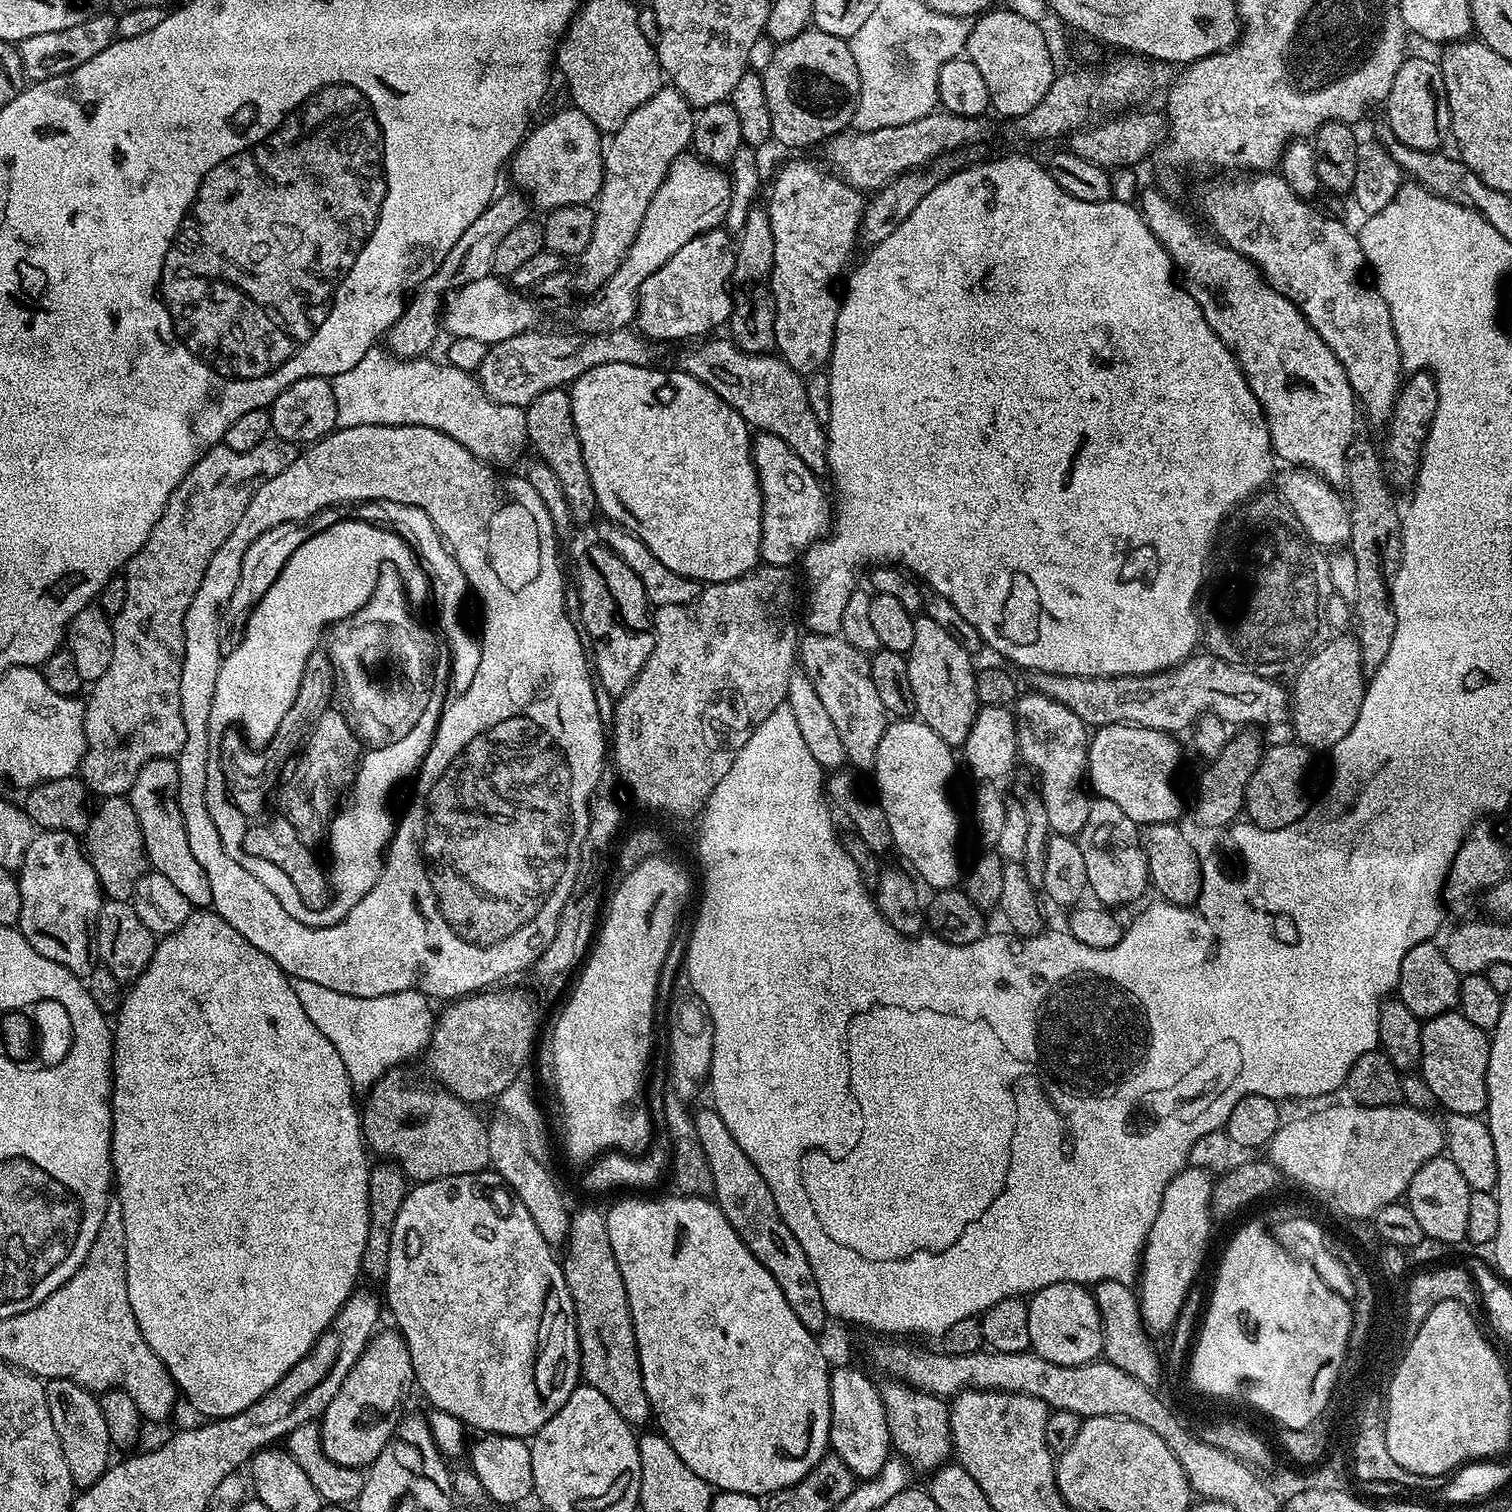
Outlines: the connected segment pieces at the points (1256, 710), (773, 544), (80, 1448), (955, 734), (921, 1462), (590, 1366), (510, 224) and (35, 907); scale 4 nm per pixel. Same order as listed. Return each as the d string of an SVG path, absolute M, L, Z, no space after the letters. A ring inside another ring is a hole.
M1193 654L1164 672L1148 676L1071 676L1032 672L1035 691L1062 702L1089 726L1137 724L1169 734L1191 729L1204 713L1212 713L1228 726L1267 726L1288 720L1290 692L1276 678L1259 676L1251 668L1240 668L1211 654Z
M761 431L753 439L752 461L762 494L761 561L792 566L795 560L797 563L803 557L811 544L821 539L830 520L830 496L828 500L820 485L821 477L808 469L802 458L782 438L772 433Z
M52 1379L45 1383L47 1406L55 1433L59 1436L62 1452L70 1469L73 1485L80 1490L90 1487L109 1467L112 1447L109 1430L102 1415L100 1401L95 1393L70 1379Z
M923 614L914 619L914 646L907 652L910 686L914 686L916 716L924 721L942 742L962 746L970 734L970 726L978 711L976 673L973 657L934 618Z
M892 1378L879 1385L880 1397L886 1410L888 1433L892 1439L891 1447L909 1467L917 1473L931 1474L949 1463L953 1455L952 1431L948 1425L949 1405L941 1397L931 1396L929 1392L919 1392L911 1384Z
M580 1208L571 1213L571 1218L566 1247L563 1249L564 1256L562 1252L562 1267L566 1286L570 1290L572 1301L576 1303L576 1342L580 1346L580 1374L583 1383L598 1390L602 1398L606 1398L606 1402L610 1402L610 1406L614 1406L614 1410L618 1410L618 1414L622 1414L622 1418L628 1424L639 1426L647 1420L649 1423L652 1407L646 1398L626 1282L622 1282L622 1274L618 1270L618 1262L610 1246L605 1213L596 1208Z
M511 190L503 196L497 195L466 230L462 230L462 238L450 246L450 254L442 258L438 270L430 274L420 284L419 288L411 293L410 299L404 305L404 312L392 323L391 328L386 333L387 351L394 356L411 358L423 357L431 353L432 343L436 340L436 335L442 332L442 305L449 292L466 286L466 282L478 282L478 278L486 278L493 275L492 263L494 262L494 250L498 250L498 242L514 230L524 220L529 219L530 204L519 191Z
M37 831L19 866L18 879L22 898L18 930L24 935L26 942L30 942L30 946L34 946L34 950L38 950L42 958L50 958L50 962L66 966L74 975L87 978L94 967L94 933L102 893L83 843L71 832Z

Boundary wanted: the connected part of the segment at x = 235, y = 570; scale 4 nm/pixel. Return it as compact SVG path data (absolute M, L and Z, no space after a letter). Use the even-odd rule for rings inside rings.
M362 425L362 426L354 426L354 427L353 427L353 428L339 428L339 427L337 427L337 428L336 428L336 429L335 429L335 430L333 430L333 431L331 431L331 432L329 432L329 433L328 433L328 435L327 435L327 436L325 436L325 437L324 437L324 439L322 439L322 440L317 440L317 441L316 441L316 443L315 443L315 444L313 444L313 445L311 445L311 446L308 446L308 447L305 447L305 448L304 448L304 449L303 449L303 451L301 451L301 452L300 452L300 453L299 453L299 454L297 454L297 455L296 455L296 457L295 457L295 458L294 458L294 462L290 462L290 466L286 466L286 470L282 470L282 474L277 474L277 475L276 475L276 477L274 477L274 478L270 478L270 482L266 482L266 483L265 483L265 484L263 484L263 485L262 485L262 487L260 487L260 488L259 488L259 490L257 490L257 491L256 491L256 493L255 493L255 494L254 494L254 498L250 498L250 506L246 506L246 510L245 510L245 511L244 511L244 513L243 513L243 514L242 514L242 518L241 518L241 519L240 519L240 521L239 521L239 522L238 522L238 526L234 526L234 530L230 530L230 538L226 538L226 542L222 542L222 546L218 546L218 550L214 550L214 558L210 558L210 566L206 566L206 574L205 574L205 575L204 575L204 577L203 577L203 578L202 578L202 586L198 586L198 594L194 594L194 602L190 602L190 610L186 610L186 618L185 618L185 619L184 619L184 661L183 661L183 662L182 662L182 686L181 686L181 687L180 687L180 697L181 697L181 698L182 698L182 722L186 722L186 742L182 742L182 750L181 750L181 751L180 751L180 755L179 755L179 756L177 756L177 757L175 757L175 762L176 762L176 765L177 765L177 766L178 766L178 794L177 794L177 795L176 795L176 797L177 797L177 798L178 798L178 806L179 806L179 807L180 807L180 809L181 809L181 810L182 810L182 822L183 822L183 823L184 823L184 825L185 825L185 826L186 826L186 838L187 838L187 839L188 839L188 840L189 840L189 841L190 841L190 854L194 854L194 859L196 859L196 860L197 860L197 862L199 862L199 864L201 864L201 866L202 866L202 870L206 870L206 878L207 878L207 880L208 880L208 881L209 881L209 882L210 882L210 894L211 894L211 895L212 895L212 908L213 908L213 909L214 909L214 911L215 911L215 912L217 912L217 914L218 914L218 915L220 915L220 916L221 916L221 917L222 917L222 918L226 918L226 922L230 922L230 926L234 926L234 930L238 930L238 934L242 934L242 938L246 938L246 942L250 942L250 946L258 946L258 950L262 950L262 954L266 954L266 955L267 955L267 956L268 956L268 957L269 957L269 958L271 958L271 959L272 959L272 961L274 961L274 963L275 963L275 964L276 964L276 965L277 965L277 966L279 966L279 967L280 967L280 968L281 968L281 970L283 970L283 972L284 972L284 973L286 973L286 975L287 975L287 976L288 976L288 977L290 977L290 978L306 978L306 979L307 979L307 980L308 980L308 981L309 981L309 982L318 982L318 983L320 983L320 985L321 985L321 986L326 986L326 987L328 987L328 988L329 988L329 989L330 989L330 990L338 990L338 991L339 991L339 992L341 992L341 993L342 993L342 994L354 994L354 995L355 995L355 996L357 996L357 997L358 997L358 998L374 998L374 997L375 997L375 996L381 996L381 995L382 995L382 994L394 994L394 993L395 993L395 992L401 992L401 991L402 991L402 990L410 990L410 989L411 989L411 988L414 988L414 989L416 989L416 991L418 991L418 992L422 992L422 993L424 993L424 995L425 995L425 996L427 996L427 997L429 997L429 998L437 998L437 997L436 997L436 996L441 996L441 998L442 998L442 999L444 999L444 1002L451 1002L451 1001L453 1001L453 1000L455 1000L455 999L457 999L457 998L459 998L459 997L462 997L462 996L466 996L466 995L469 995L469 994L471 994L471 993L473 993L473 992L478 992L478 991L481 991L481 990L484 990L484 989L487 989L487 988L488 988L488 987L489 987L489 986L496 986L496 985L499 985L499 984L496 984L496 983L498 983L498 982L499 982L499 980L504 980L504 979L506 979L506 978L507 978L507 976L512 976L512 975L514 975L514 974L515 974L515 972L520 972L520 971L522 971L522 970L523 970L523 968L528 968L528 969L531 969L531 968L532 968L532 967L533 967L533 965L535 965L535 963L536 963L536 961L537 961L537 960L539 960L539 958L540 958L540 956L541 956L541 954L543 954L543 953L544 953L544 951L545 951L545 950L546 950L546 946L550 946L550 942L551 942L551 941L552 941L552 939L553 939L553 938L554 938L554 934L555 934L555 933L556 933L556 927L557 927L557 926L558 926L558 918L559 918L559 917L560 917L560 915L561 915L561 914L562 914L562 906L566 906L566 898L570 898L570 890L571 890L571 889L572 889L572 887L573 887L573 886L574 886L574 878L575 878L575 877L576 877L576 871L577 871L577 870L578 870L578 858L579 858L579 857L580 857L580 851L581 851L581 850L582 850L582 842L583 842L583 841L584 841L584 839L585 839L585 838L586 838L586 826L587 826L587 825L588 825L588 803L590 803L590 802L591 802L591 801L592 801L592 792L593 792L593 790L594 790L594 789L595 789L595 788L596 788L596 787L597 787L597 786L598 786L598 782L599 782L599 781L600 781L600 777L601 777L601 776L603 776L603 775L605 775L605 772L606 772L606 768L604 768L604 760L605 760L605 764L606 764L606 725L605 725L605 724L604 724L604 723L602 723L602 721L600 721L600 715L599 715L599 714L598 714L598 702L594 702L594 676L593 676L593 673L592 673L592 672L591 672L591 671L590 671L590 660L589 660L589 657L588 657L588 656L587 656L587 655L586 655L586 644L585 644L585 641L584 641L584 640L583 640L583 639L582 639L582 636L581 636L581 633L580 633L580 632L579 632L579 631L578 631L578 628L577 628L577 625L576 625L576 624L575 624L575 623L574 623L574 620L573 620L573 624L574 624L574 625L572 625L572 620L571 620L571 618L570 618L570 617L568 617L568 608L567 608L567 606L566 606L566 605L564 605L564 572L563 572L563 570L562 570L562 569L560 569L560 560L559 560L559 558L558 558L558 557L556 557L556 547L558 547L558 541L557 541L557 539L556 539L556 534L555 534L555 526L554 526L554 524L553 524L553 523L552 523L552 522L551 522L551 518L550 518L550 513L549 513L549 511L548 511L548 510L547 510L547 508L546 508L546 505L545 505L545 503L544 503L544 502L542 502L542 498L540 498L540 497L539 497L539 494L538 494L538 491L536 491L536 490L534 490L534 488L533 488L533 487L532 487L532 486L531 486L531 484L530 484L530 482L529 482L529 481L528 481L528 480L527 480L527 479L525 479L525 477L524 477L524 476L523 476L523 475L520 475L520 474L518 474L518 476L503 476L503 474L505 474L505 473L504 473L504 472L503 472L503 471L500 471L500 470L497 470L497 469L496 469L496 468L495 468L495 467L493 467L493 465L491 465L491 464L487 464L487 463L484 463L484 461L482 461L482 460L480 460L480 459L479 459L479 458L478 458L478 457L475 457L475 456L474 456L474 454L473 454L473 453L471 453L471 452L470 452L470 450L468 450L468 449L466 449L466 447L465 447L465 446L462 446L462 445L460 445L460 444L459 444L459 443L458 443L458 442L457 442L457 441L455 441L455 440L454 440L454 438L452 438L452 437L448 437L448 436L447 436L447 435L446 435L446 434L444 434L444 433L442 433L442 432L440 432L440 431L439 431L439 430L438 430L438 429L430 429L430 428L427 428L427 427L426 427L426 426L424 426L424 425ZM386 500L408 500L408 501L404 501L404 502L407 502L407 503L408 503L408 504L409 504L409 505L411 505L411 507L413 507L413 508L421 508L421 509L422 509L422 510L426 510L426 514L430 514L430 518L431 518L431 519L432 519L432 521L433 521L433 522L434 522L434 526L438 526L438 530L439 530L439 531L440 531L440 532L441 532L441 534L442 534L442 535L443 535L443 536L444 536L444 541L446 541L446 543L448 543L448 546L449 546L449 548L451 548L451 550L452 550L452 552L453 552L453 554L454 554L454 555L455 555L455 556L456 556L456 561L457 561L457 562L458 562L458 566L462 566L462 574L466 574L466 578L467 578L467 579L468 579L468 586L469 586L469 589L471 589L471 591L472 591L472 592L473 592L473 593L474 593L474 596L477 596L477 598L478 598L478 599L480 599L480 604L481 604L481 606L482 606L482 607L484 607L484 636L483 636L483 635L481 635L481 636L480 636L480 637L479 637L479 641L480 641L480 661L479 661L479 662L478 662L478 670L477 670L477 671L476 671L476 673L475 673L475 674L474 674L474 682L470 682L470 686L469 686L469 688L468 688L468 689L466 689L466 691L465 691L465 692L461 692L461 693L459 693L459 695L457 695L457 696L456 696L456 697L455 697L455 699L453 699L453 700L456 700L456 701L454 701L454 702L453 702L453 704L452 704L452 705L450 705L450 706L449 706L449 708L448 708L448 709L446 709L446 710L445 710L445 712L444 712L444 713L442 713L442 714L441 714L441 716L440 716L440 725L438 725L438 726L437 726L437 728L436 728L436 737L435 737L435 736L434 736L434 735L433 735L433 736L432 736L432 737L431 737L431 740L430 740L430 743L429 743L429 745L428 745L428 753L427 753L427 754L426 754L426 755L424 755L424 762L423 762L423 764L421 764L421 765L420 765L420 767L419 767L419 769L418 769L418 775L417 775L417 776L416 776L416 777L415 777L415 780L416 780L416 779L417 779L417 780L416 780L416 793L414 793L414 794L413 794L413 796L412 796L412 805L410 805L410 806L409 806L409 808L408 808L408 813L406 813L406 814L405 814L405 816L404 816L404 817L402 817L402 818L401 818L401 820L398 820L398 827L397 827L397 828L396 828L396 829L395 829L395 832L394 832L394 835L393 835L393 836L392 836L392 837L391 837L391 840L390 840L390 843L389 843L389 844L388 844L388 845L387 845L387 848L386 848L386 855L385 855L385 856L384 856L384 857L383 857L383 860L382 860L382 867L381 867L381 870L380 870L380 877L378 877L378 879L377 879L377 880L376 880L376 881L375 881L375 882L374 882L374 886L373 886L373 887L372 887L372 888L371 888L371 890L370 890L370 891L368 891L368 892L367 892L367 894L365 894L365 896L364 896L364 897L363 897L363 898L362 898L362 902L358 902L358 903L357 903L357 904L356 904L356 905L355 905L355 906L353 906L353 907L352 907L352 908L351 908L351 910L350 910L350 911L348 911L348 912L347 912L347 914L346 914L346 915L344 915L344 919L342 919L342 920L339 920L339 921L338 921L338 922L337 922L337 924L331 924L331 925L330 925L330 926L326 926L326 927L325 927L325 928L311 928L311 927L310 927L310 926L306 926L306 925L305 925L305 924L303 924L303 923L302 923L302 922L298 922L298 918L290 918L290 914L286 914L286 909L285 909L285 908L284 908L284 907L282 907L282 905L281 905L281 904L279 904L279 903L278 903L278 898L274 898L274 894L270 894L270 890L266 890L266 886L262 886L262 882L258 882L258 878L254 878L254 874L249 874L249 872L248 872L248 871L246 871L246 870L242 870L242 866L238 866L238 862L234 862L234 858L230 858L230 854L226 854L226 849L225 849L225 848L223 848L223 847L222 847L222 838L218 838L218 829L217 829L217 828L216 828L216 827L215 827L215 826L214 826L214 821L212 821L212 820L211 820L211 819L210 819L210 818L208 818L208 814L207 814L207 810L206 810L206 799L205 799L205 793L206 793L206 758L208 758L208 757L209 757L209 739L208 739L208 738L207 738L207 735L208 735L208 733L209 733L209 715L210 715L210 706L211 706L211 705L212 705L212 703L213 703L213 702L214 702L214 686L218 686L218 674L219 674L219 673L220 673L220 661L221 661L221 659L222 659L222 651L221 651L221 652L220 652L220 636L221 636L221 637L222 637L222 617L223 617L223 614L224 614L224 608L225 608L225 606L226 606L226 605L227 605L227 604L228 604L228 603L229 603L229 602L230 602L230 597L231 597L231 596L233 596L233 595L234 595L234 586L238 586L238 574L242 574L242 558L243 558L243 557L244 557L244 552L245 552L245 551L246 551L246 550L250 550L250 542L254 542L254 538L258 538L258 534L262 534L262 533L263 533L263 532L265 532L265 531L266 531L266 530L270 530L270 529L271 529L271 528L273 528L273 527L274 527L274 526L278 526L278 525L279 525L279 524L287 524L287 523L289 523L289 522L295 522L295 521L297 521L297 520L307 520L307 519L309 519L309 518L312 518L312 517L315 517L315 516L316 516L316 514L315 514L315 512L320 512L320 511L321 511L321 512L320 512L320 513L323 513L323 512L324 512L324 511L325 511L325 510L327 510L327 509L329 509L329 508L331 508L331 507L333 507L333 506L344 506L344 505L347 505L347 504L348 504L348 503L349 503L349 502L388 502L388 501L386 501Z

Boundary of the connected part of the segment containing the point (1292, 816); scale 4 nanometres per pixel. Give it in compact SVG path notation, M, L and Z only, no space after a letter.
M1299 742L1286 746L1271 746L1258 762L1258 770L1250 778L1244 791L1243 811L1247 819L1260 828L1278 830L1298 822L1308 811L1310 796L1304 793L1304 779L1308 776L1309 749Z

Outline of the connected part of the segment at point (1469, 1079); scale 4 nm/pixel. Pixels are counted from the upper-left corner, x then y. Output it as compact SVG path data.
M1459 1010L1443 1012L1437 1016L1427 1017L1420 1025L1422 1034L1422 1058L1418 1072L1423 1076L1427 1086L1434 1092L1436 1104L1444 1107L1445 1113L1454 1115L1472 1115L1479 1117L1488 1106L1488 1063L1490 1062L1490 1036L1483 1032L1474 1022L1466 1022Z

